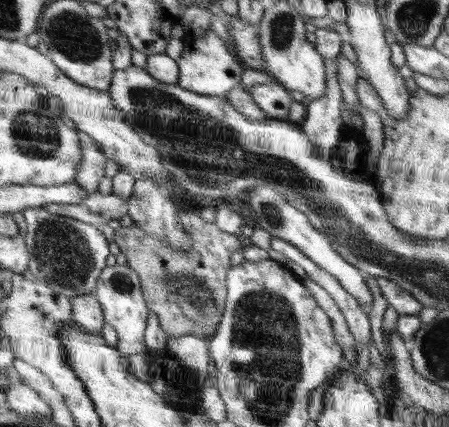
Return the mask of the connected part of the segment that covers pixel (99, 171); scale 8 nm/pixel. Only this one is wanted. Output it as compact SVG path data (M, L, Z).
M77 131L80 142L82 159L77 166L77 173L74 182L87 193L93 193L99 187L100 181L104 178L107 159L101 152L98 143L82 131Z

